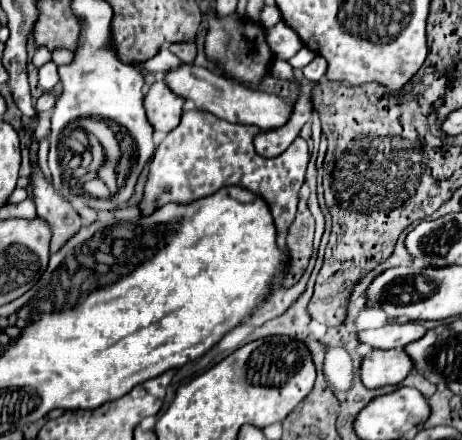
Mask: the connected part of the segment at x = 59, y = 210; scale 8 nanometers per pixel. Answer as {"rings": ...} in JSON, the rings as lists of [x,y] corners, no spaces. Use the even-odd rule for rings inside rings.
{"rings":[[[32,136],[30,140],[30,164],[32,164],[32,194],[34,204],[40,214],[50,226],[52,226],[52,254],[76,234],[76,230],[82,228],[82,220],[78,212],[72,208],[70,202],[66,202],[52,186],[52,182],[44,176],[44,172],[38,168],[38,140]]]}

